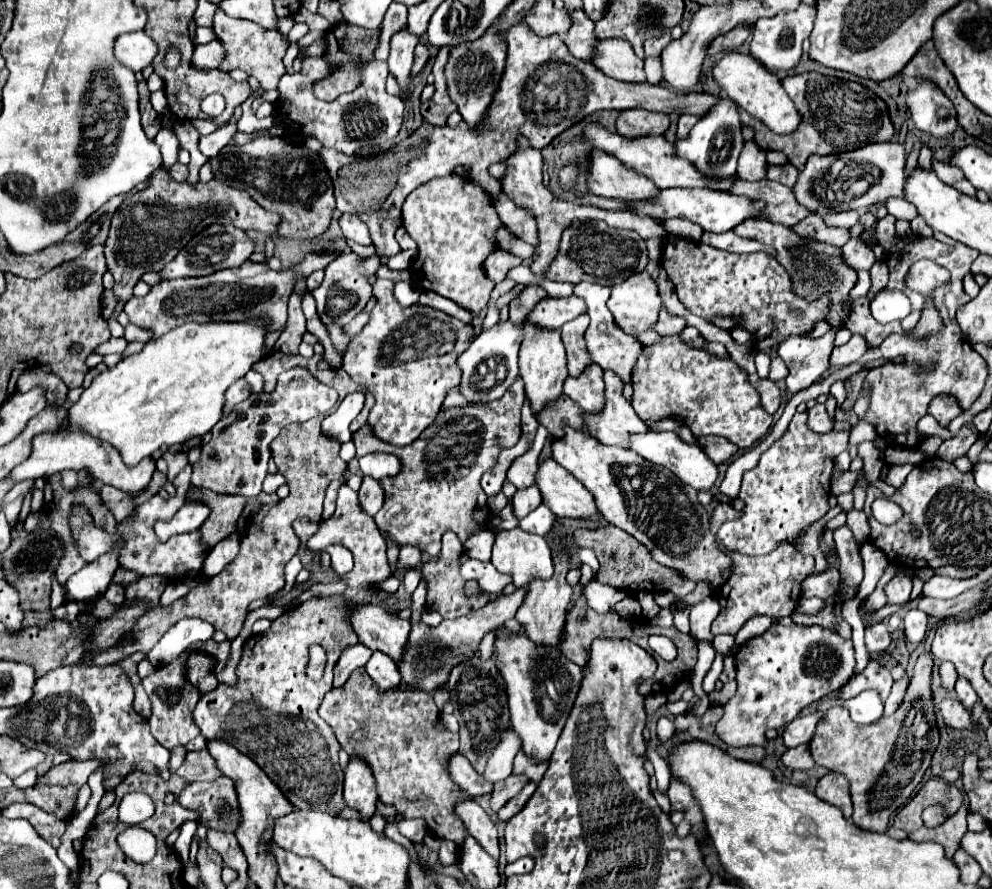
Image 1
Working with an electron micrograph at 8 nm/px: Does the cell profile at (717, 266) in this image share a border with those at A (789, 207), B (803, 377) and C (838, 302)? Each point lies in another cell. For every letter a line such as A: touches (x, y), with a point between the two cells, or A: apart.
A: apart
B: touches (783, 340)
C: touches (801, 296)

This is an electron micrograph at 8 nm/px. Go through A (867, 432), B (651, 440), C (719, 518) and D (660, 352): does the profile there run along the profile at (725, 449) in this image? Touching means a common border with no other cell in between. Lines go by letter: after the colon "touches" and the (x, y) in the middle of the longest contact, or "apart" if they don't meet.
A: apart
B: touches (707, 454)
C: apart
D: touches (722, 437)

